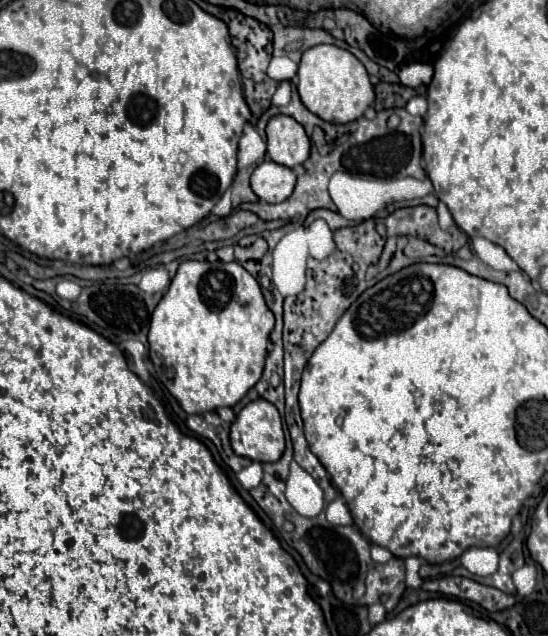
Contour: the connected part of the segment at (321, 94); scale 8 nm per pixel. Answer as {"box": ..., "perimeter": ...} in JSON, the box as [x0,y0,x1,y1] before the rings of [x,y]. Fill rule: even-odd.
{"box":[297,44,375,124],"perimeter":[[[331,44],[313,46],[303,54],[297,72],[297,90],[307,110],[331,124],[349,124],[361,118],[375,100],[365,66],[351,52]]]}

